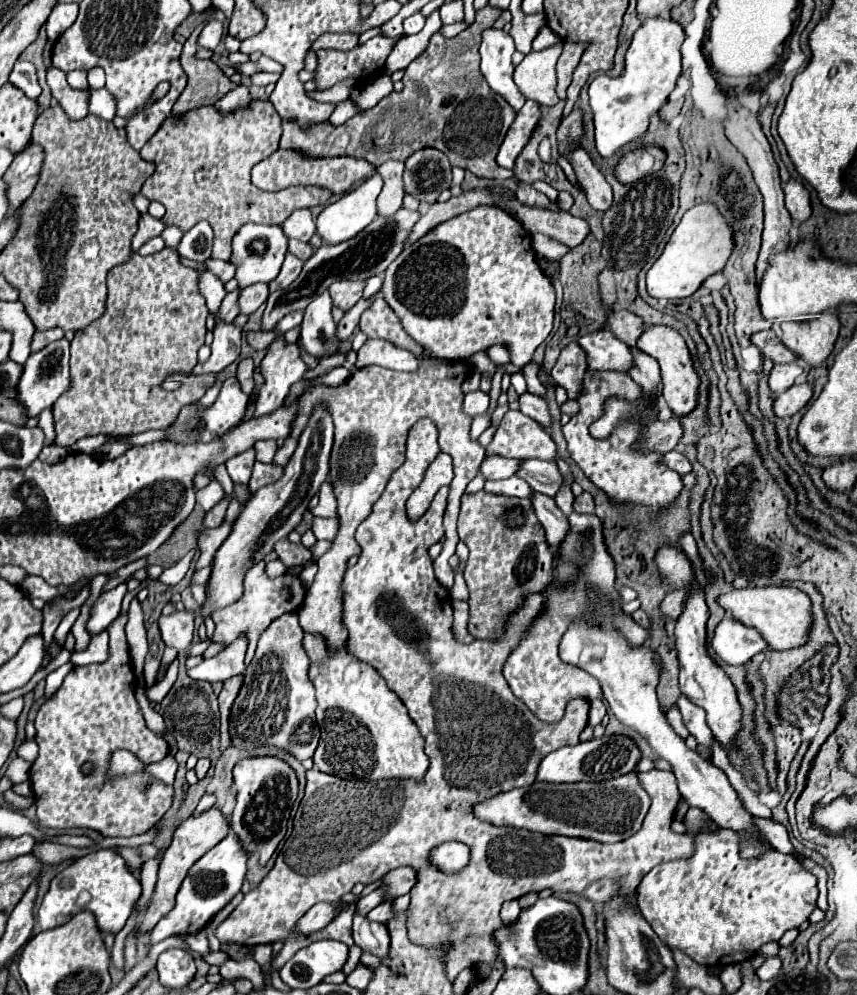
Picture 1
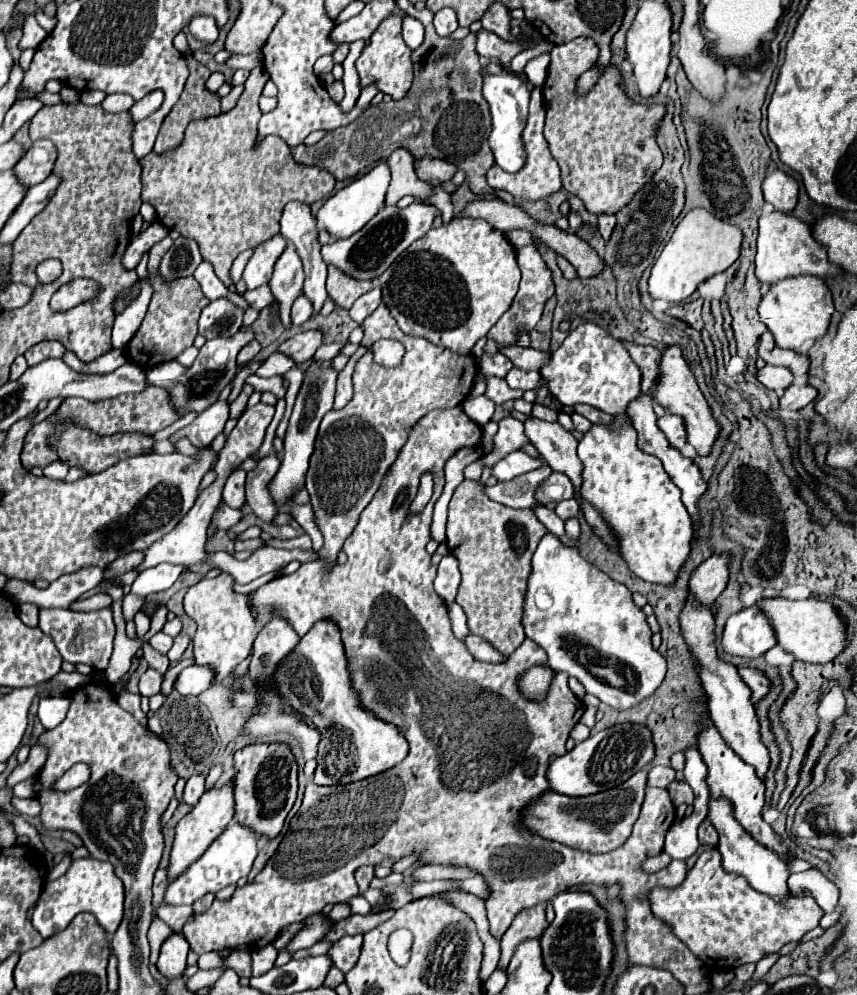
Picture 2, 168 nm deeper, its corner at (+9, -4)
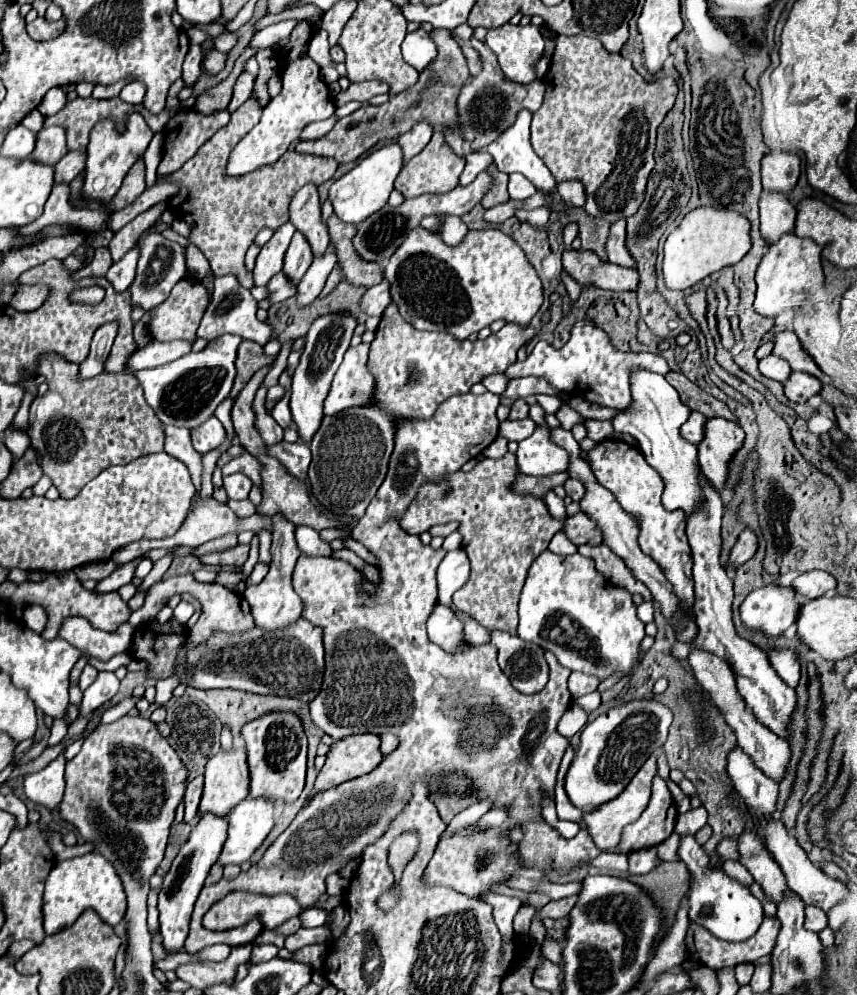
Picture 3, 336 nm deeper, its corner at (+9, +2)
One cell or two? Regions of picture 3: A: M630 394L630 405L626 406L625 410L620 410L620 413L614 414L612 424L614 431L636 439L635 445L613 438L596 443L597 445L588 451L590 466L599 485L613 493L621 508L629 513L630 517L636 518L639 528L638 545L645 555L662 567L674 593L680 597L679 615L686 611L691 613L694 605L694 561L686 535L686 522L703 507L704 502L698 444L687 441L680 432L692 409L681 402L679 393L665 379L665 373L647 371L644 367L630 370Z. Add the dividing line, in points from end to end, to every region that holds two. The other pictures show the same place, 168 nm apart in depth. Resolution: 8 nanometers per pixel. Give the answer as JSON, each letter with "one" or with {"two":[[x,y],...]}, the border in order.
{"A":{"two":[[636,444],[641,455],[661,479],[661,505],[667,511],[678,510],[686,521]]}}

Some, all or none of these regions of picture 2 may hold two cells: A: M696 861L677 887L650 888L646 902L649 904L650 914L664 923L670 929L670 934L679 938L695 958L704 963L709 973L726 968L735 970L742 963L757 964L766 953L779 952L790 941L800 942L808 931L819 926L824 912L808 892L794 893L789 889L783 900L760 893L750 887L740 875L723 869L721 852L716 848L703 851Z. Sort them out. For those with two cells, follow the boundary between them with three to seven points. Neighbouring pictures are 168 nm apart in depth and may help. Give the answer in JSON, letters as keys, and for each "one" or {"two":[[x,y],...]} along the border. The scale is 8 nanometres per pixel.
{"A":"one"}

